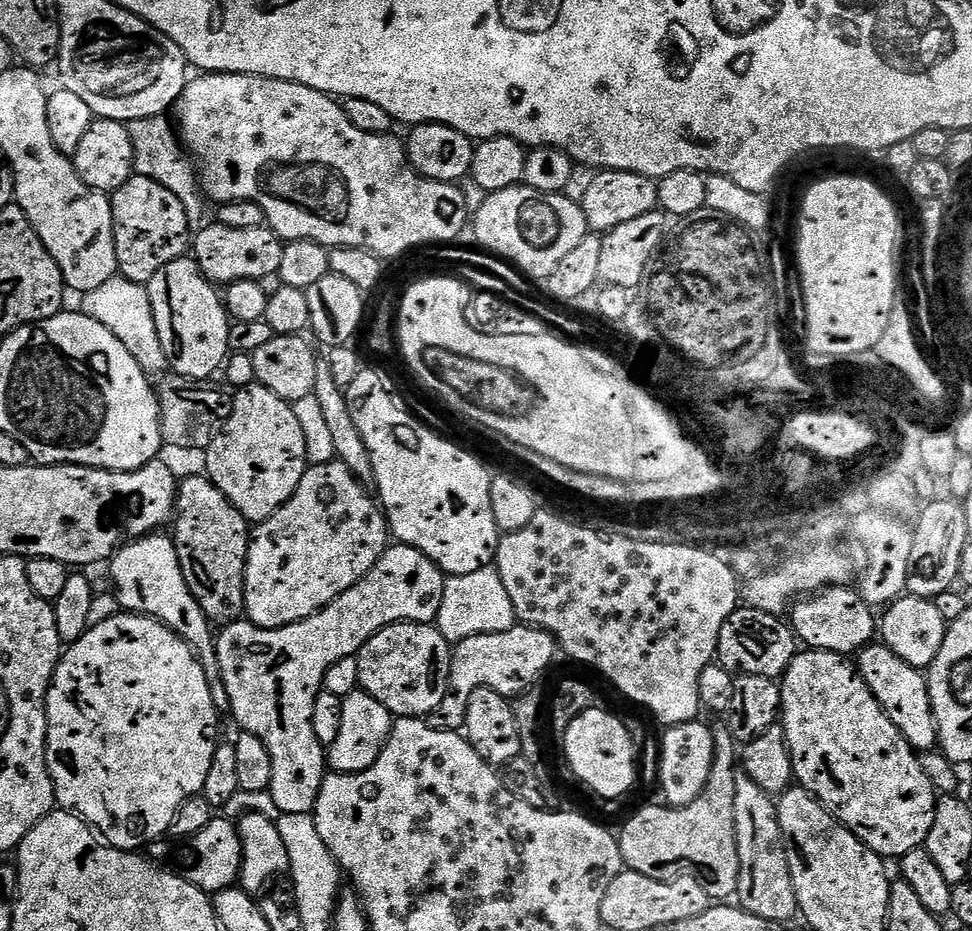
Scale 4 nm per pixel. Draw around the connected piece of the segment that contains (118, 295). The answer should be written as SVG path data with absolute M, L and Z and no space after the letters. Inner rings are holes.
M117 274L110 278L110 282L102 282L98 290L83 293L82 300L84 315L102 322L102 326L106 326L106 330L110 330L110 334L114 334L114 338L134 354L134 362L138 362L144 372L164 374L169 371L166 350L162 350L162 338L158 338L158 326L154 322L154 310L145 285L135 284Z

